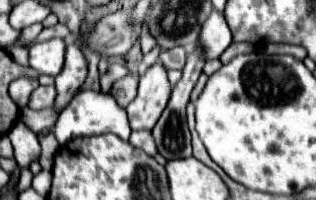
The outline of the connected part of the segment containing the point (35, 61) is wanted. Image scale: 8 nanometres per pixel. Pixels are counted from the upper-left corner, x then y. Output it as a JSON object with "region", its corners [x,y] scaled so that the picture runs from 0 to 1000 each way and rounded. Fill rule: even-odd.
{"region":[[[155,195],[92,235],[92,325],[136,375],[174,385],[199,335],[199,285],[206,285],[199,195]]]}

